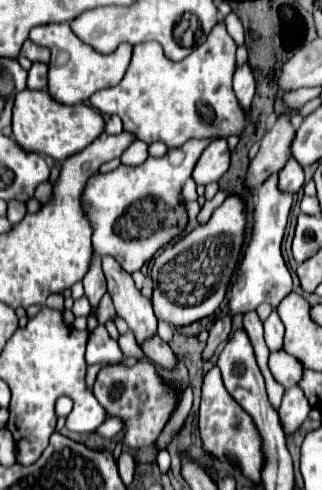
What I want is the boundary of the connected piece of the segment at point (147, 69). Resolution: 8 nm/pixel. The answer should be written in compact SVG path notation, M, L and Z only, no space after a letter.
M223 21L213 27L201 47L179 63L165 59L159 43L135 45L123 81L117 87L97 91L89 101L103 115L119 115L125 131L135 133L141 141L161 141L169 149L181 147L189 139L241 133L247 123L247 113L239 109L233 93L235 49L237 45L227 35Z

